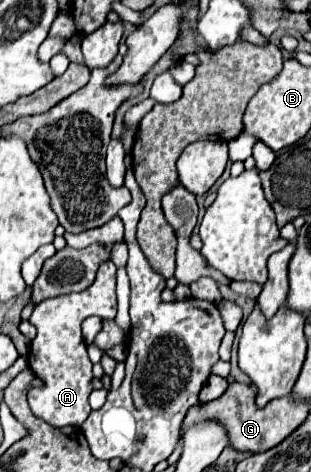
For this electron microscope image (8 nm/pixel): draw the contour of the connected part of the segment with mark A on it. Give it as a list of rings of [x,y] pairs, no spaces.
[[[112,261],[100,267],[96,281],[88,289],[42,301],[34,307],[30,315],[30,323],[38,329],[38,335],[30,345],[30,369],[44,383],[44,387],[30,389],[28,403],[32,413],[36,413],[40,419],[58,429],[68,425],[80,427],[92,411],[88,405],[88,395],[94,389],[94,375],[80,325],[86,317],[93,315],[103,319],[116,317],[116,267]]]

